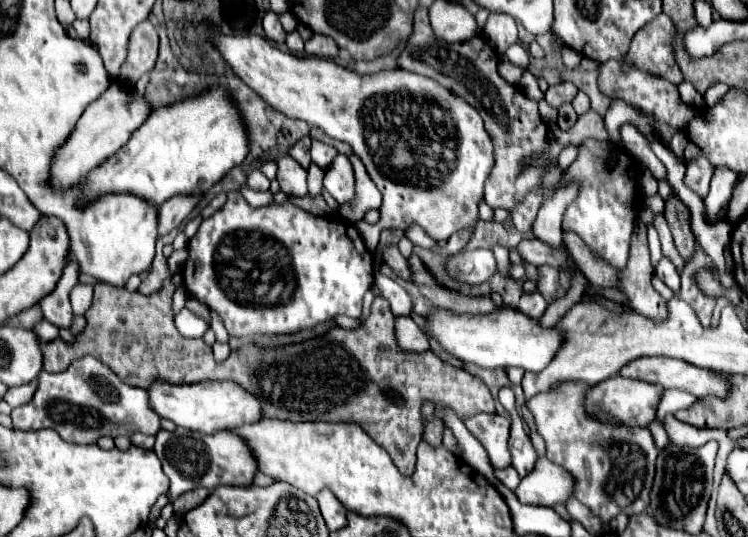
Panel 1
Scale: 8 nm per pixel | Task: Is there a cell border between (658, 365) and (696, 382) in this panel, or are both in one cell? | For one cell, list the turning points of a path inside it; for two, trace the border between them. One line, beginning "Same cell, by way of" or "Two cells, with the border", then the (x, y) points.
Same cell, by way of (678, 378)

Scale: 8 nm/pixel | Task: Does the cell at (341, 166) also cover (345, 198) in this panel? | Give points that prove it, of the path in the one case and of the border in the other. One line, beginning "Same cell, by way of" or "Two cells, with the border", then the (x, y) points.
Same cell, by way of (348, 186)

